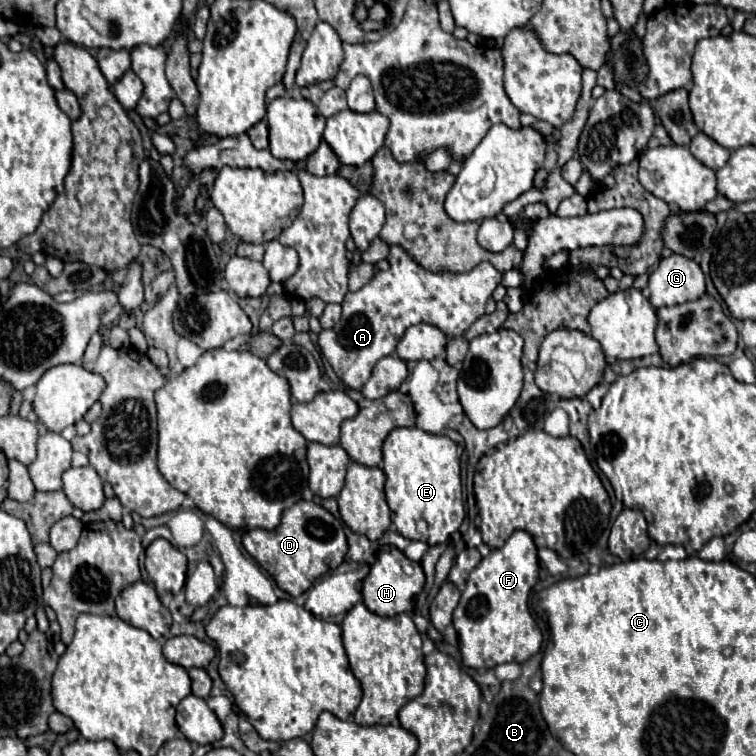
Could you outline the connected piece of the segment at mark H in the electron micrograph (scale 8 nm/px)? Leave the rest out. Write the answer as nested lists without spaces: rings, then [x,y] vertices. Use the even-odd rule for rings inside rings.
[[[383,546],[377,554],[375,564],[371,566],[369,574],[363,580],[361,594],[365,606],[379,616],[395,616],[401,612],[407,612],[413,606],[413,598],[423,590],[425,584],[425,574],[421,570],[421,564],[411,562],[401,550],[395,546]],[[405,570],[413,570],[411,574],[405,574]]]

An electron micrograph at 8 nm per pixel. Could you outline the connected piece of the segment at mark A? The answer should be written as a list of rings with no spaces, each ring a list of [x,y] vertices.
[[[391,246],[387,260],[389,260],[389,270],[377,272],[361,290],[349,292],[343,300],[341,320],[331,330],[323,330],[319,334],[319,346],[321,346],[323,356],[327,358],[327,362],[335,370],[335,374],[341,378],[341,382],[353,390],[363,388],[363,384],[369,380],[369,376],[373,372],[373,366],[381,358],[391,356],[395,352],[395,346],[401,340],[403,332],[413,324],[421,324],[421,322],[431,324],[431,326],[439,328],[447,336],[447,340],[463,336],[465,330],[477,318],[481,318],[485,314],[485,302],[493,294],[493,290],[497,288],[497,284],[501,280],[501,272],[497,272],[489,262],[481,262],[471,272],[461,272],[461,274],[429,272],[423,266],[419,266],[401,246]]]

